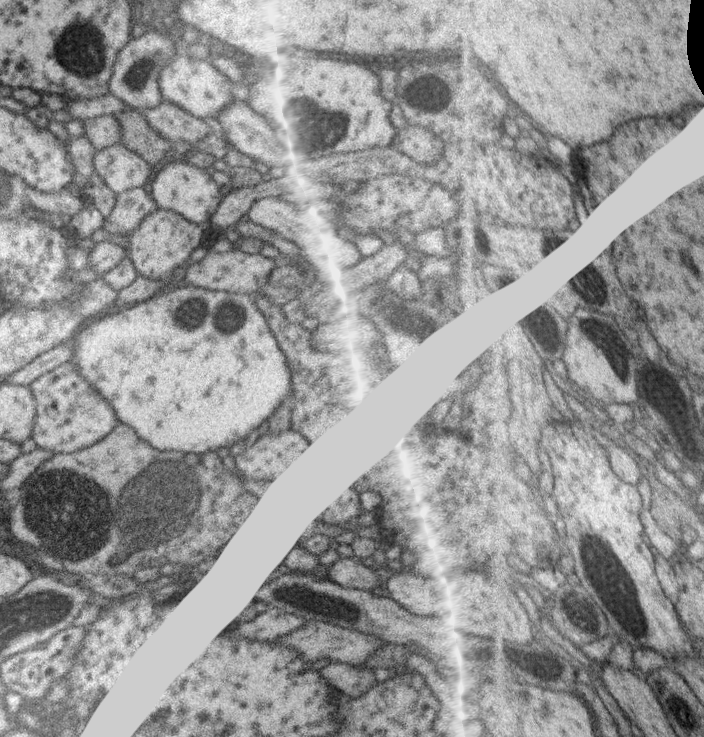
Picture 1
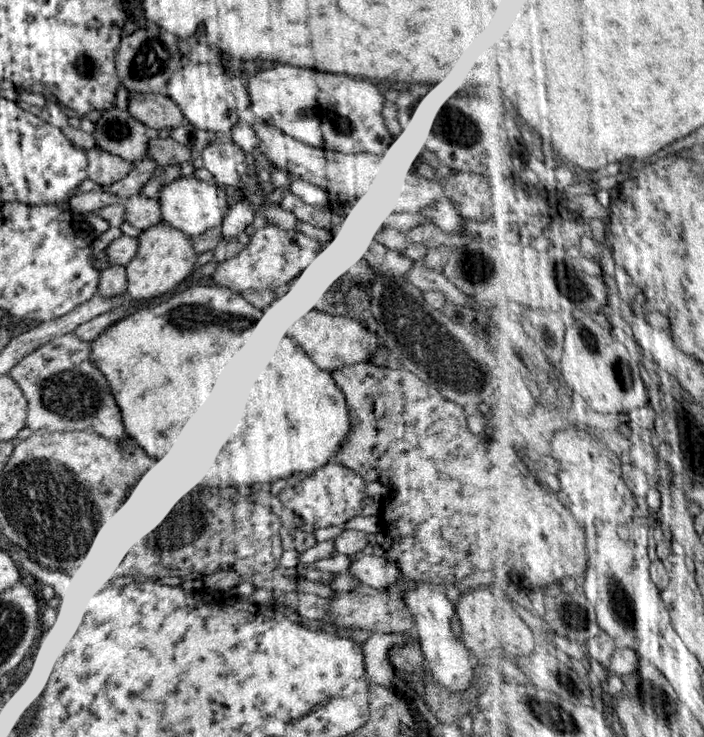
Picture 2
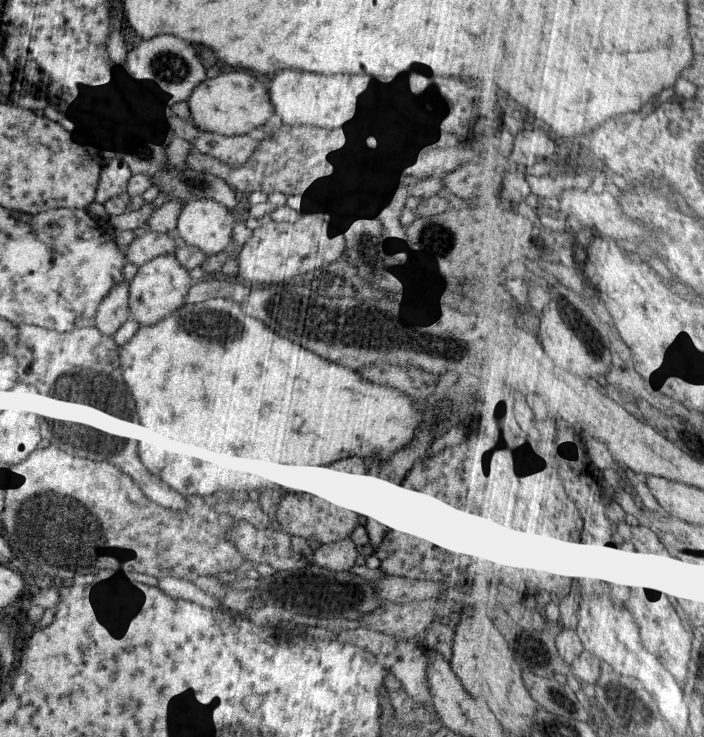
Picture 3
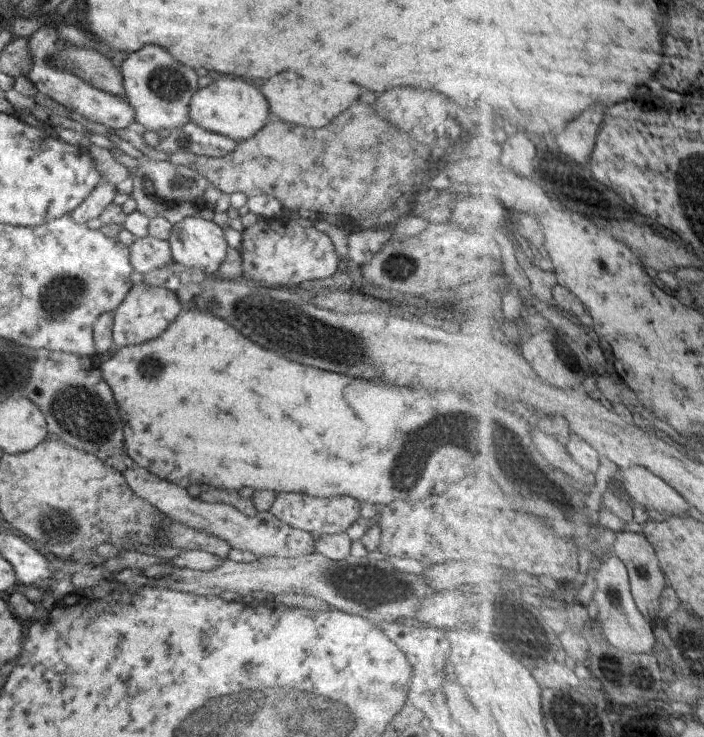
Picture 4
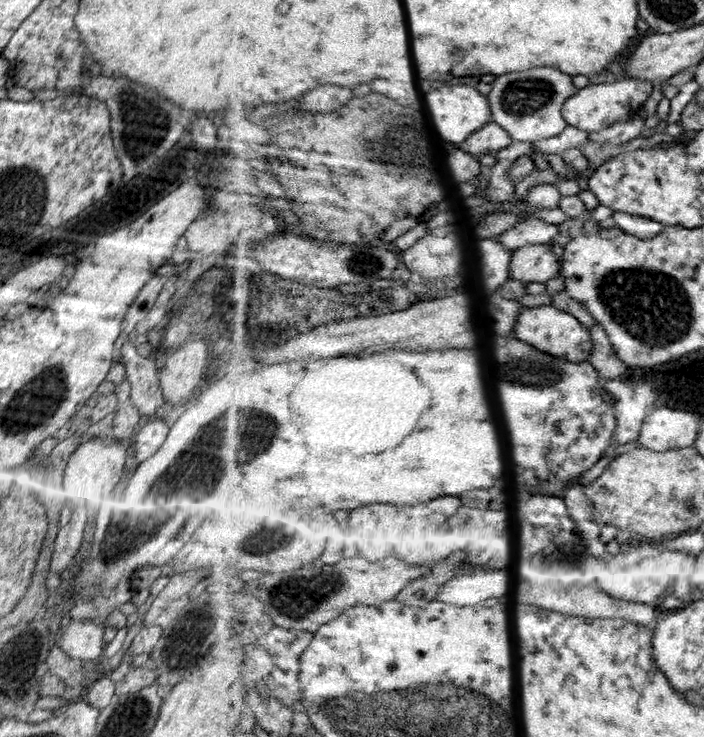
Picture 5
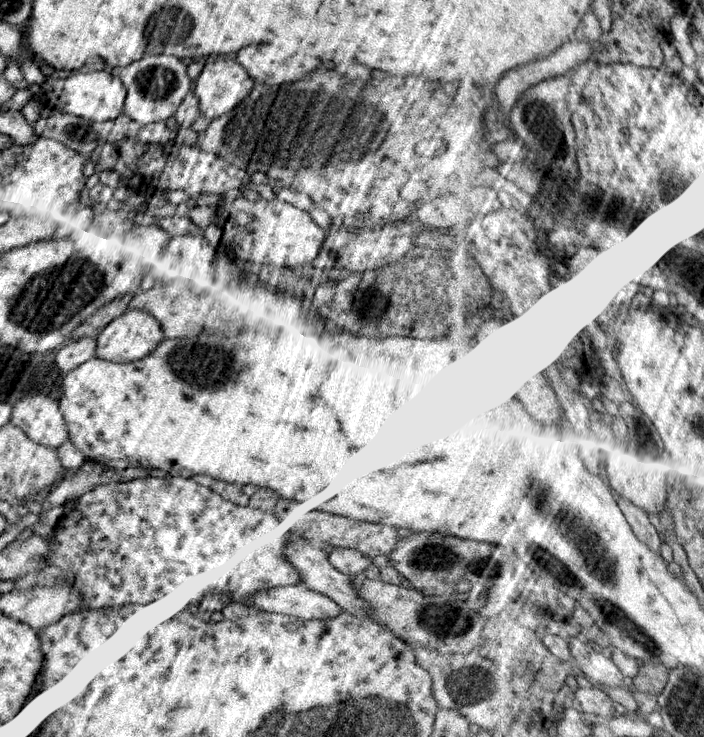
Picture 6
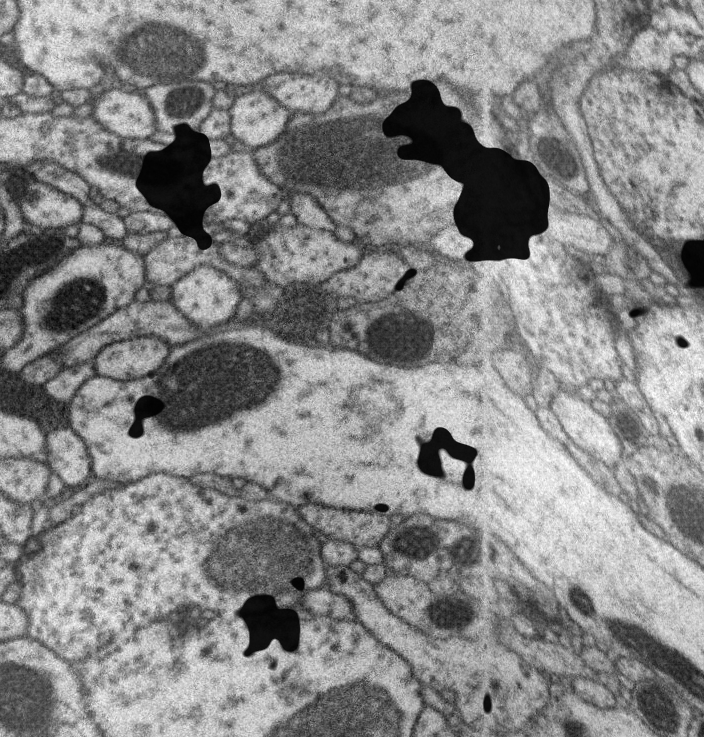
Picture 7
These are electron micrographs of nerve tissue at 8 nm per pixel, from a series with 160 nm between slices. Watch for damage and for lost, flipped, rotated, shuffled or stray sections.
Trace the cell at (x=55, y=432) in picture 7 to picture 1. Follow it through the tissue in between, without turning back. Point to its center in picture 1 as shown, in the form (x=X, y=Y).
(x=12, y=412)

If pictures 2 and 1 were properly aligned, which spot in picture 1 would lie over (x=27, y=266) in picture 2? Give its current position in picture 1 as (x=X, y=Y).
(x=33, y=275)

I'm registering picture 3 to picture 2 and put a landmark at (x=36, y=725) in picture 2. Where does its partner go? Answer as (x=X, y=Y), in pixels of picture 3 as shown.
(x=27, y=728)

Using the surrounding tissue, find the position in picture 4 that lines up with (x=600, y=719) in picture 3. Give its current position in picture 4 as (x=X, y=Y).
(x=605, y=697)

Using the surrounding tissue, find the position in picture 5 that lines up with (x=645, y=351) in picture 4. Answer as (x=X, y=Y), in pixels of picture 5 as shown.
(x=74, y=350)

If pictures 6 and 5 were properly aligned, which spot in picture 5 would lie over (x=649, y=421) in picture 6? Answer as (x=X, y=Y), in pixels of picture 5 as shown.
(x=80, y=399)

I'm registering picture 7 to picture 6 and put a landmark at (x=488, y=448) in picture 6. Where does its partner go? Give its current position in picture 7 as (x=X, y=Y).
(x=462, y=424)

